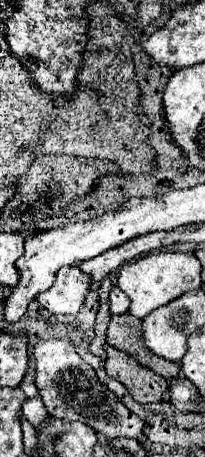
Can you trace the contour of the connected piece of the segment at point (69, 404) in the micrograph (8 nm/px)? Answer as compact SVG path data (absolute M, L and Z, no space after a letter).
M51 339L39 341L31 351L35 359L35 387L49 415L67 421L83 421L107 437L141 439L143 421L135 413L127 411L127 407L123 407L123 403L119 403L119 399L115 399L115 395L111 395L103 383L99 383L93 367L85 363L73 349L75 347L69 341Z

